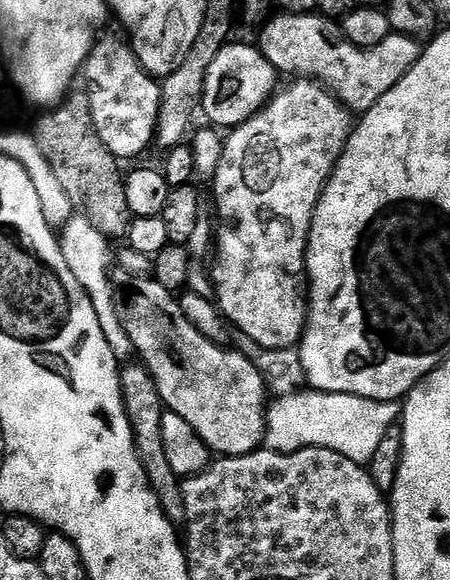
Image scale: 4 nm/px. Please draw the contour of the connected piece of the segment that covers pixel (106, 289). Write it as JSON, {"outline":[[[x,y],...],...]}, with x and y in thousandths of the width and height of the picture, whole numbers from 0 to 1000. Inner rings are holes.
{"outline":[[[173,367],[136,393],[133,417],[142,450],[151,450],[151,464],[169,471],[178,491],[200,507],[204,533],[213,533],[213,553],[222,553],[222,567],[231,567],[231,581],[240,581],[240,595],[249,595],[264,621],[287,621],[287,612],[293,612],[289,583],[284,574],[276,574],[267,560],[267,547],[258,540],[247,476],[242,472],[236,476],[236,424],[240,424],[236,407],[227,405],[222,395],[213,395],[213,388],[204,388],[204,381],[196,381],[189,371]]]}

